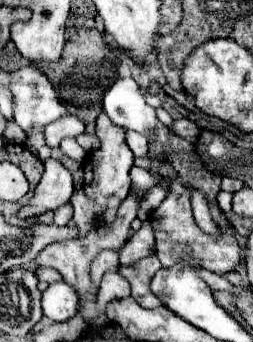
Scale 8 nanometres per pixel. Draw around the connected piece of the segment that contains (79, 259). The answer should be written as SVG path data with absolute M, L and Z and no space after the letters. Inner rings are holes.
M134 194L128 196L128 198L122 202L122 206L118 208L118 216L116 216L116 220L110 224L108 230L96 230L96 228L92 228L92 230L86 232L84 236L76 234L76 236L70 238L70 240L56 242L56 244L44 248L44 250L38 254L38 258L36 258L36 264L38 264L38 266L56 268L56 270L62 274L62 278L64 278L70 286L76 286L80 298L82 298L82 296L86 298L86 306L84 306L84 310L82 310L86 322L90 322L92 316L96 316L96 290L94 290L90 278L86 278L86 274L88 274L86 268L90 266L92 258L94 258L100 250L104 250L104 248L118 250L118 248L122 248L122 246L126 244L126 240L128 240L128 226L130 226L130 222L136 218L136 214L138 214L138 210L140 210L140 204L142 204L142 196L134 196Z

